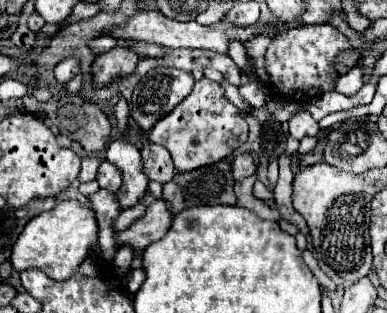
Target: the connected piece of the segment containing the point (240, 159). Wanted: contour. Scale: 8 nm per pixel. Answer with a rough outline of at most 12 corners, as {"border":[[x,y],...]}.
{"border":[[251,153],[235,155],[231,163],[235,181],[253,175]]}

